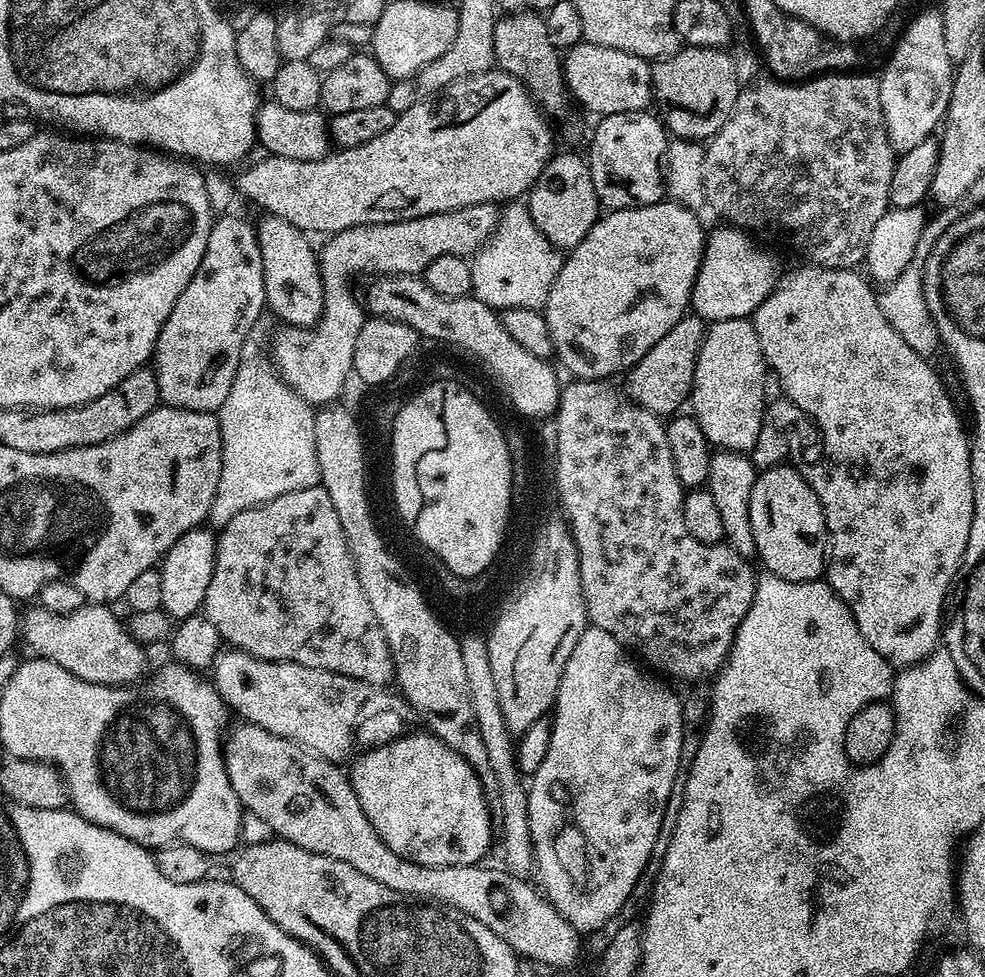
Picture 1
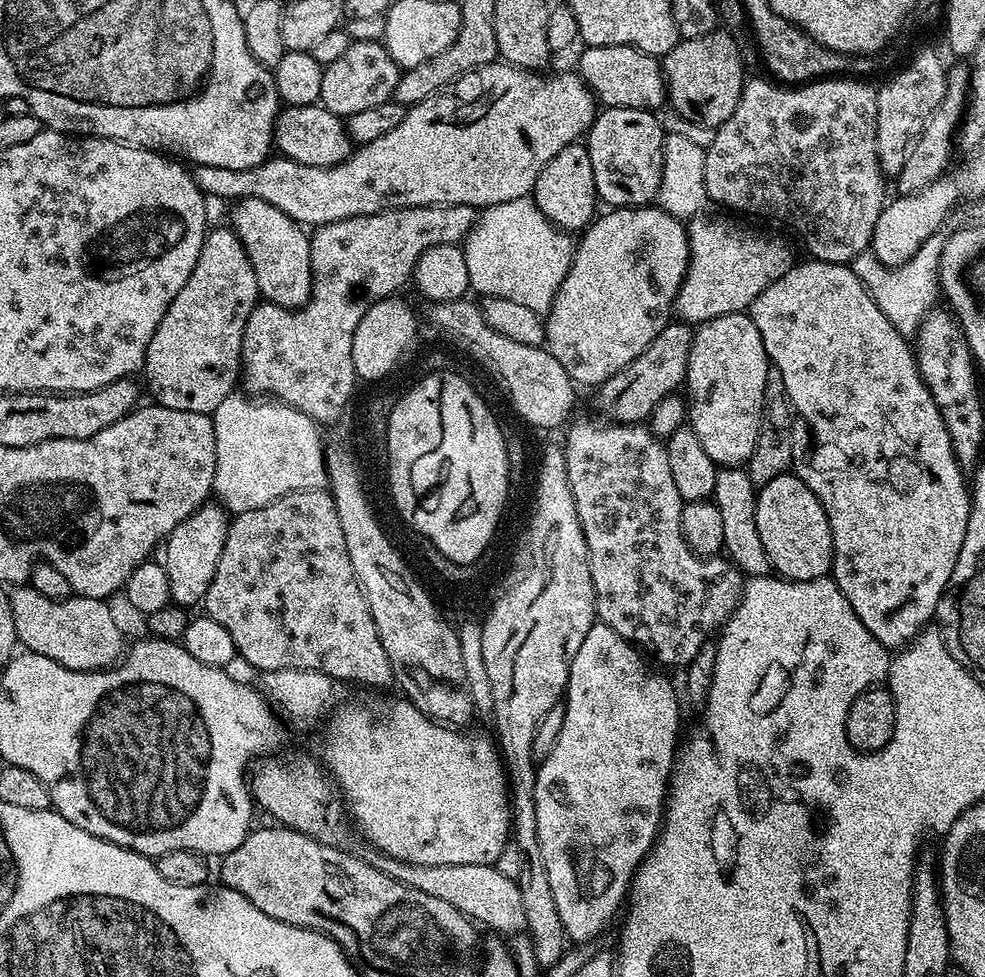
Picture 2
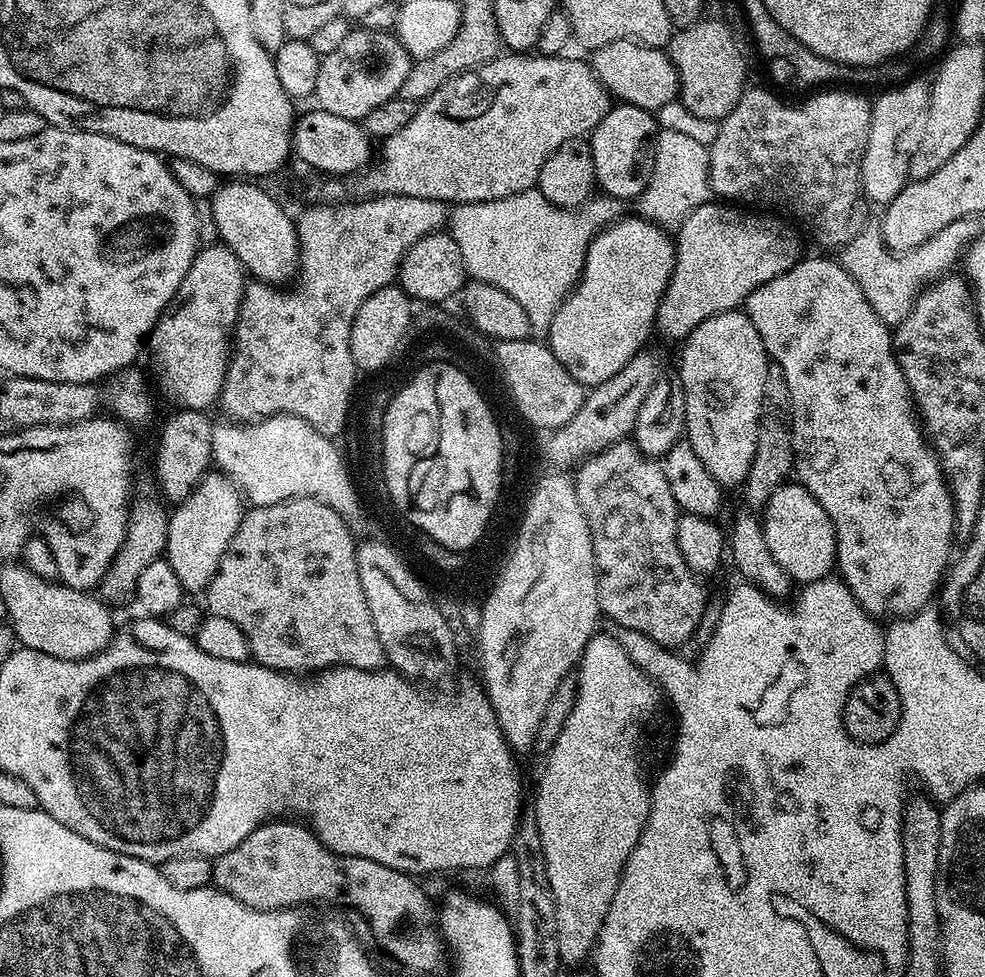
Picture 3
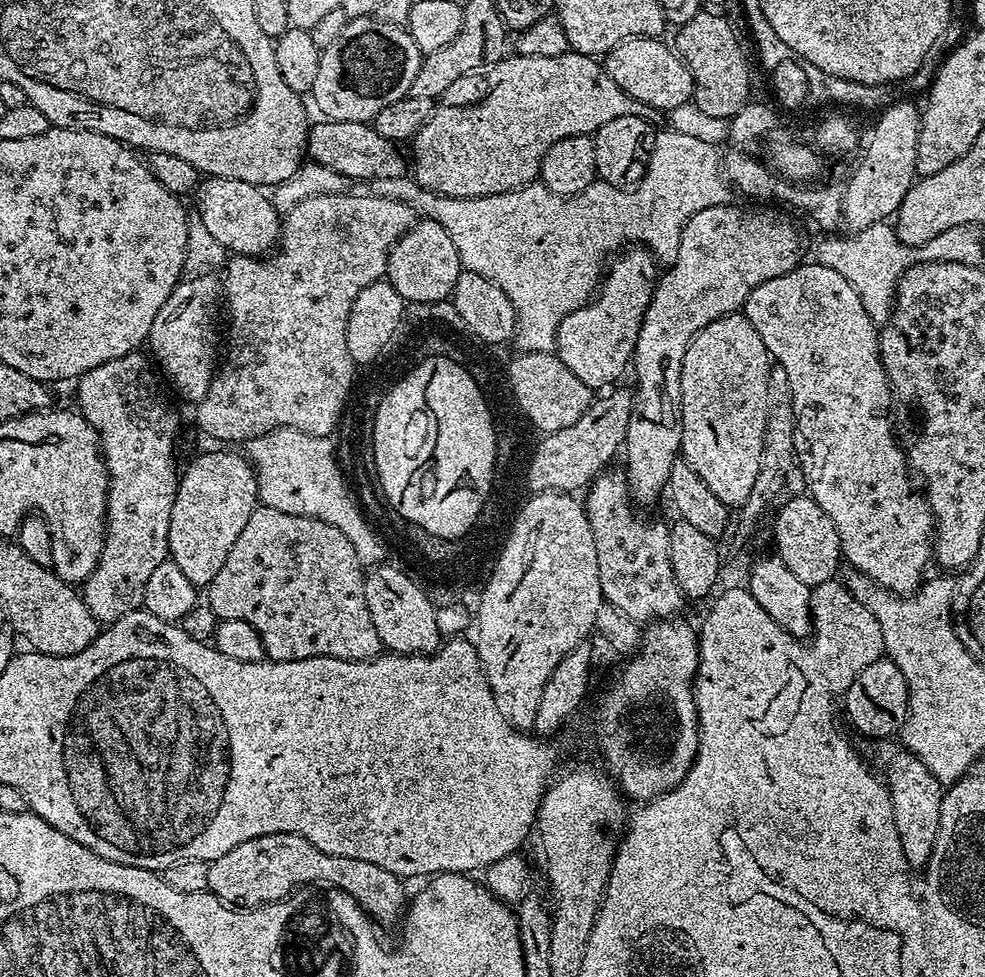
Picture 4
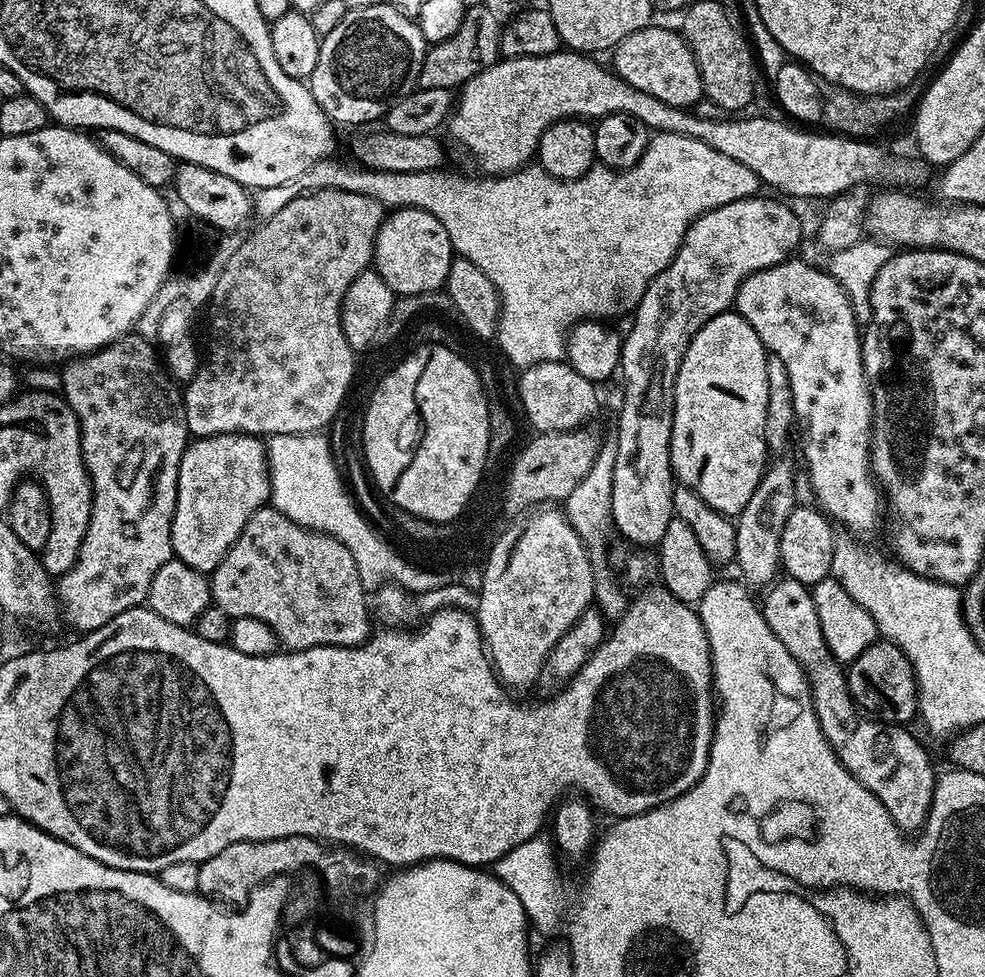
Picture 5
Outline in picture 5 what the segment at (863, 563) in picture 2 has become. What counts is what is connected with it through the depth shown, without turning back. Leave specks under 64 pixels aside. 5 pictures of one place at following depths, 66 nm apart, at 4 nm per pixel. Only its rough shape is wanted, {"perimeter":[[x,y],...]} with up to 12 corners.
{"perimeter":[[832,273],[750,274],[734,308],[786,366],[815,503],[881,531],[862,328]]}

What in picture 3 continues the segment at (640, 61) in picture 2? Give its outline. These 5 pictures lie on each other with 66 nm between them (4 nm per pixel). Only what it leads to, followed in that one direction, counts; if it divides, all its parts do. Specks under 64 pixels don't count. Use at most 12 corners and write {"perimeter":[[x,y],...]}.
{"perimeter":[[615,40],[592,72],[617,101],[659,113],[680,90],[664,48]]}

